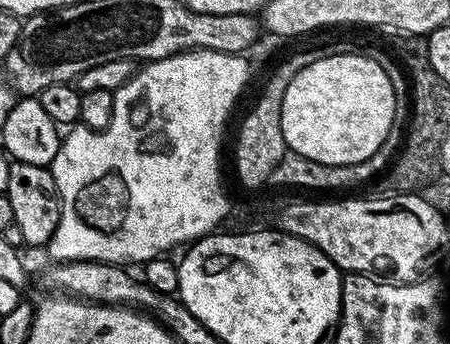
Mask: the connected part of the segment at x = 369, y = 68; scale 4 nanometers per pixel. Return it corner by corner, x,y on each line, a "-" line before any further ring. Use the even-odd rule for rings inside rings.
323,55
320,59
319,56
312,58
311,63
305,65
305,69
301,69
301,73
297,73
297,77
293,77
293,81
289,81
289,89
285,89
285,97
281,101
281,133
287,142
288,152
307,160
308,163
321,163
325,167
353,165
373,157
373,153
377,153
377,149
381,149
385,137
389,137
389,129
395,122
397,122
397,112
393,97
393,85
389,81
389,77
385,77
385,69
381,69
378,58
370,59
367,55

